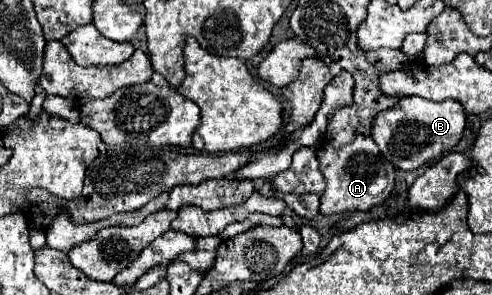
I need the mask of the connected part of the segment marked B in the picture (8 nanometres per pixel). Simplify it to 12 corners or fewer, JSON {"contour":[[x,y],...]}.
{"contour":[[405,97],[371,119],[401,171],[449,153],[465,129],[455,99]]}

